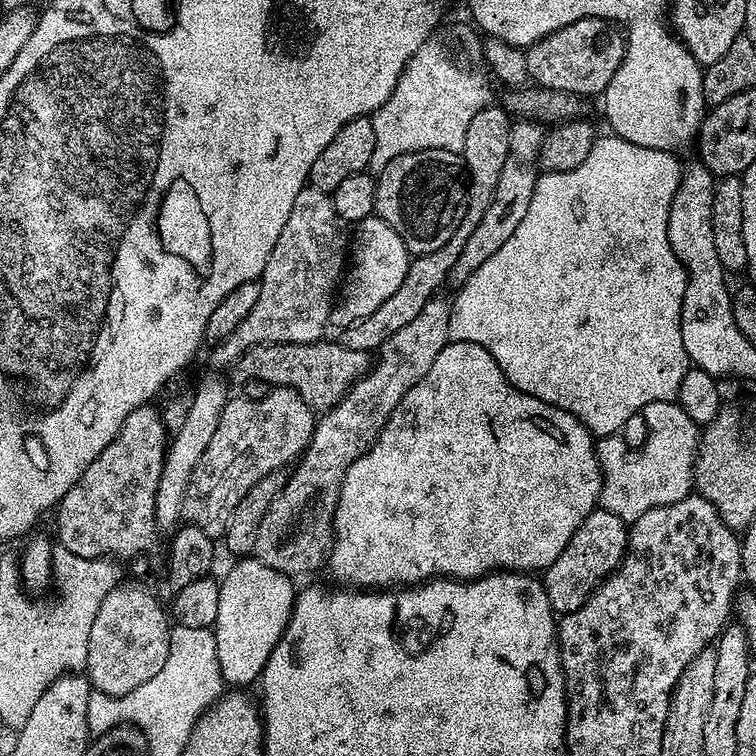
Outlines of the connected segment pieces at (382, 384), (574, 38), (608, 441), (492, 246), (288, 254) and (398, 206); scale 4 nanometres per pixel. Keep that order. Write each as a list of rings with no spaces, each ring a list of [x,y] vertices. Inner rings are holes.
[[[440,299],[426,302],[422,314],[402,326],[398,334],[390,334],[365,376],[317,419],[308,447],[291,469],[292,477],[283,481],[258,526],[254,549],[257,560],[293,578],[314,571],[327,561],[332,515],[344,471],[376,439],[400,399],[419,380],[426,378],[430,366],[434,366],[434,358],[450,343],[450,304],[447,299]]]
[[[587,16],[570,26],[554,30],[552,34],[546,34],[527,48],[523,55],[528,80],[541,88],[567,92],[577,98],[599,97],[614,76],[614,70],[618,70],[625,45],[626,40],[619,27],[596,16]]]
[[[671,399],[655,400],[649,404],[644,405],[644,411],[642,413],[642,419],[644,419],[644,432],[648,437],[644,440],[644,445],[641,448],[628,448],[628,444],[623,440],[623,435],[613,434],[610,436],[601,436],[595,441],[594,447],[596,450],[596,459],[600,461],[600,475],[602,477],[602,483],[600,486],[600,494],[598,497],[599,507],[605,508],[607,512],[612,512],[616,516],[623,516],[625,521],[631,522],[637,520],[646,510],[654,510],[658,506],[666,506],[667,504],[673,504],[679,500],[684,499],[693,491],[694,485],[692,482],[692,466],[696,463],[696,445],[698,443],[698,426],[690,418],[684,410],[680,408],[679,403],[673,402]]]
[[[520,118],[513,123],[506,162],[502,162],[502,170],[496,179],[496,187],[490,192],[492,201],[485,206],[484,213],[479,213],[470,238],[466,238],[466,246],[462,246],[462,254],[458,254],[458,260],[452,266],[450,280],[451,283],[452,281],[455,283],[454,285],[467,284],[474,270],[478,270],[478,266],[482,266],[482,262],[486,262],[490,254],[499,252],[506,238],[514,234],[518,222],[524,220],[538,179],[540,147],[544,141],[545,131],[545,125],[532,118]]]
[[[311,186],[300,191],[294,198],[290,218],[286,218],[286,226],[282,226],[282,234],[278,234],[278,242],[274,242],[274,250],[258,281],[258,302],[254,302],[254,310],[250,310],[250,314],[238,322],[233,332],[213,347],[216,348],[212,352],[214,367],[227,369],[245,350],[256,344],[312,344],[325,335],[324,328],[329,327],[328,319],[338,285],[346,271],[346,253],[350,248],[349,237],[340,233],[340,227],[342,221],[334,210],[329,193]]]
[[[427,148],[410,154],[402,154],[390,161],[375,177],[375,181],[375,215],[383,218],[390,226],[394,226],[394,230],[398,230],[398,238],[402,238],[402,242],[413,257],[425,256],[446,246],[446,242],[450,242],[454,230],[466,215],[464,207],[468,204],[470,184],[466,179],[463,159],[457,153]]]

